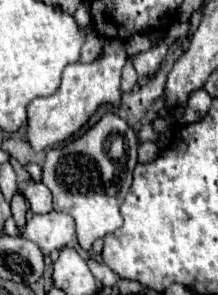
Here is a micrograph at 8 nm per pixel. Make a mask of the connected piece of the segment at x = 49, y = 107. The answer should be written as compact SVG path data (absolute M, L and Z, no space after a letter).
M107 40L105 52L99 60L91 64L69 64L63 70L61 86L51 96L33 98L27 106L27 140L35 152L41 152L49 146L55 146L75 134L99 108L99 104L119 104L121 98L121 70L127 62L125 44L117 40Z

